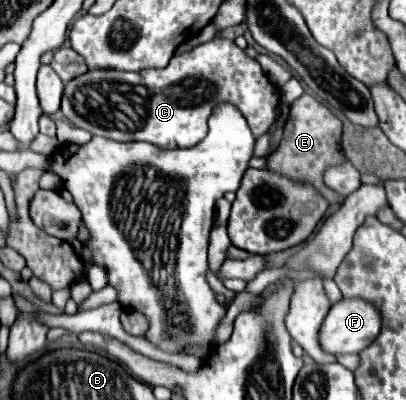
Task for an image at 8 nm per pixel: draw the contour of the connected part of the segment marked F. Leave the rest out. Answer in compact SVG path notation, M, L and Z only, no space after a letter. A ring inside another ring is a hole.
M342 297L338 303L330 307L330 313L324 319L324 327L320 329L320 343L324 345L324 351L332 355L360 353L376 339L376 335L380 335L380 327L382 327L382 315L376 309L376 305L358 297L356 299Z

